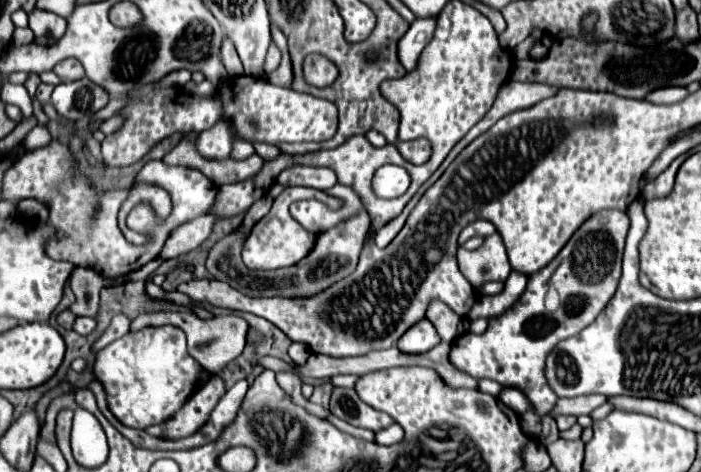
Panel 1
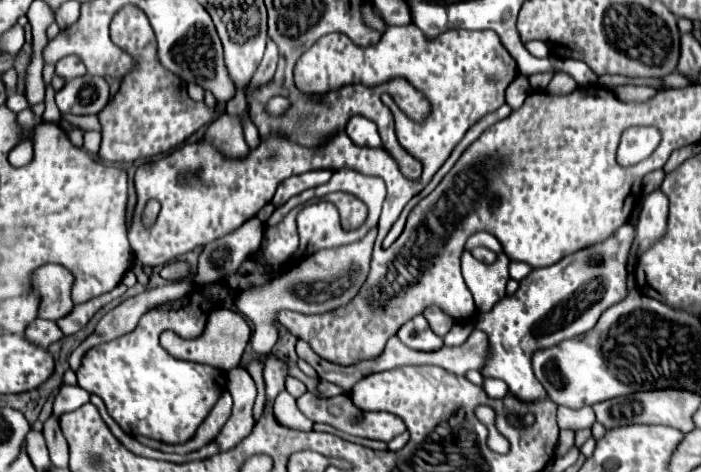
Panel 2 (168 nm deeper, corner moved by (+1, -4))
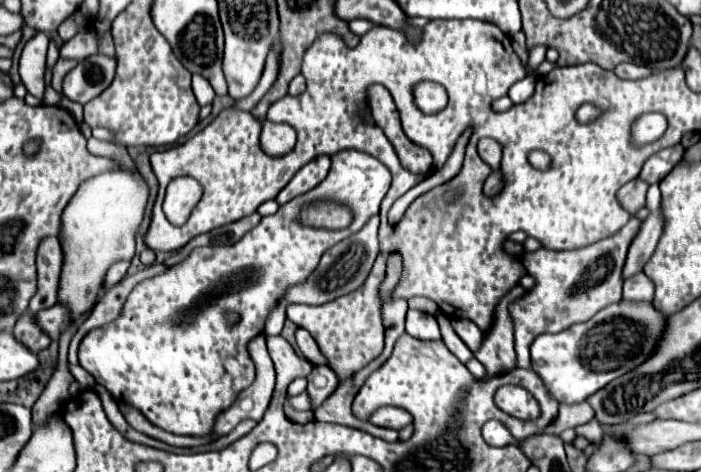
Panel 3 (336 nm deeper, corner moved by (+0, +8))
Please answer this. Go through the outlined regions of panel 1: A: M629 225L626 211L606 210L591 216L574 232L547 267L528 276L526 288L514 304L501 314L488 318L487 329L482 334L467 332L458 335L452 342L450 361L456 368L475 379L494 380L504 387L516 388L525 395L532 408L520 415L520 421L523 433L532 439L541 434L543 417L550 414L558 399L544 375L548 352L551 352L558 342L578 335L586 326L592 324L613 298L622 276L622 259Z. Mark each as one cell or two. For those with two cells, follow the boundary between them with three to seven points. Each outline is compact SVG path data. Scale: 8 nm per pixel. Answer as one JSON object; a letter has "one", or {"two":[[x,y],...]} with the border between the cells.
{"A":"one"}

